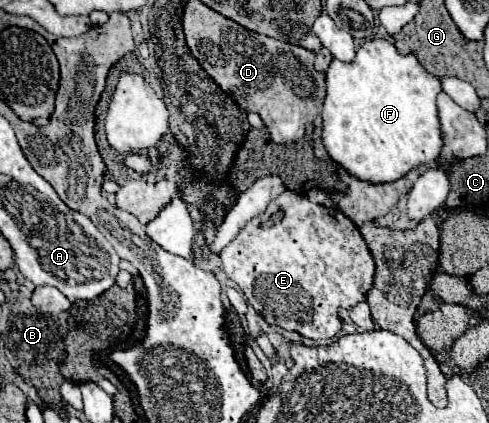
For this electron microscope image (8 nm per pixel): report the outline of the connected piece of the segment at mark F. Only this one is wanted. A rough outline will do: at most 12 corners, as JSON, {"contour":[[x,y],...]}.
{"contour":[[366,40],[326,70],[322,142],[356,178],[438,160],[442,82]]}

